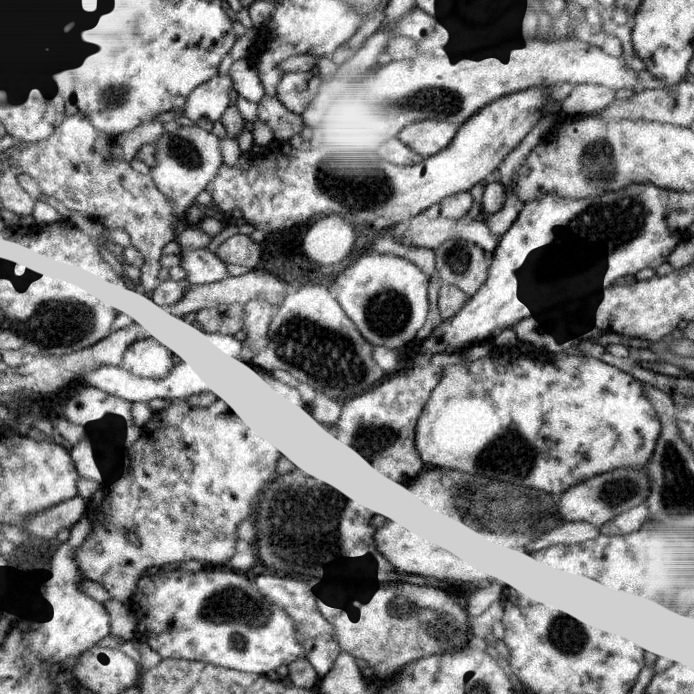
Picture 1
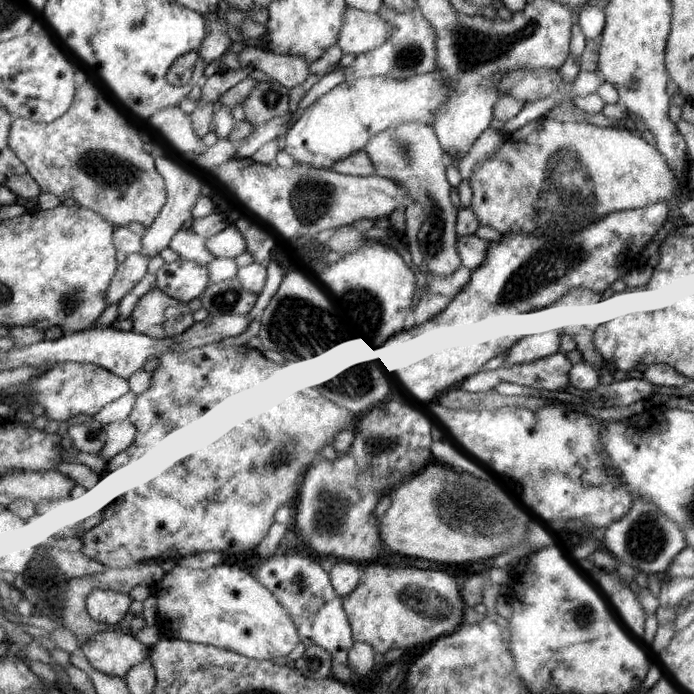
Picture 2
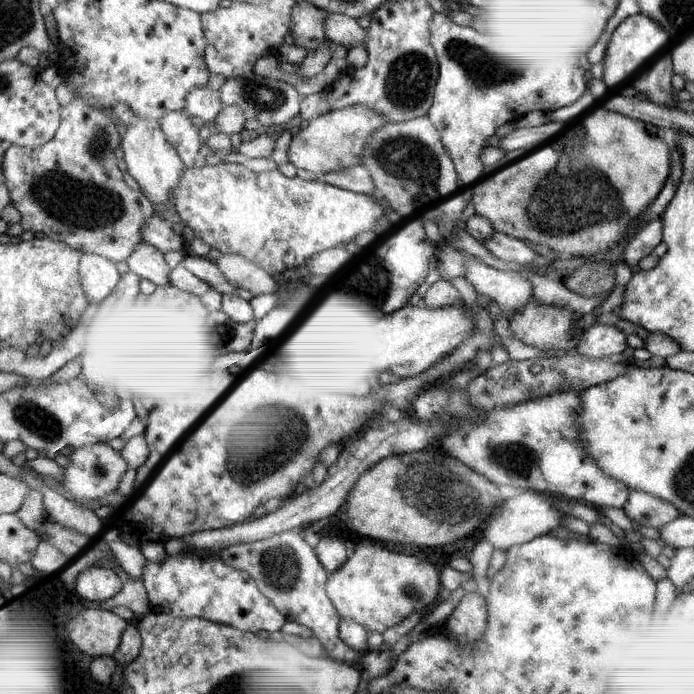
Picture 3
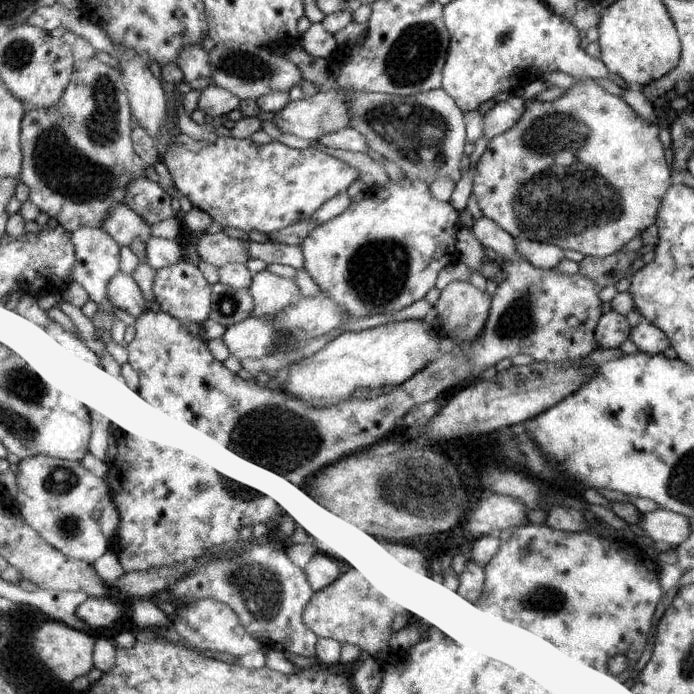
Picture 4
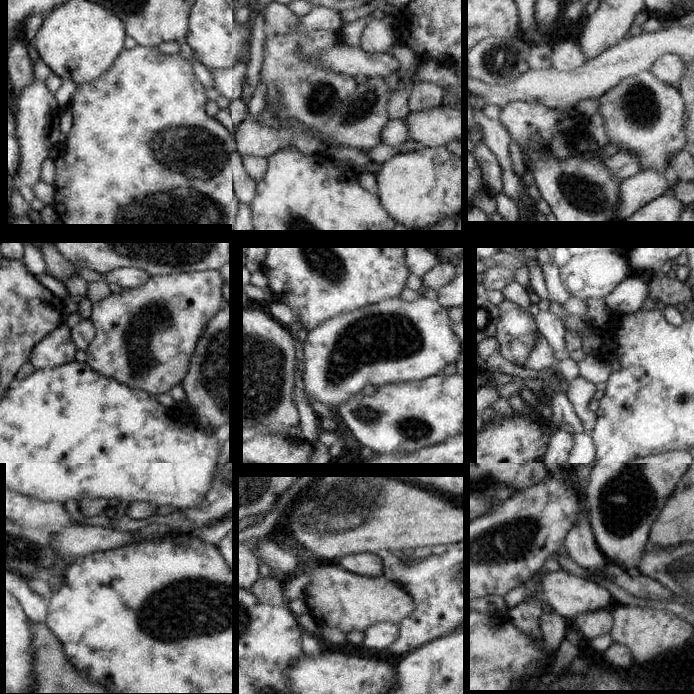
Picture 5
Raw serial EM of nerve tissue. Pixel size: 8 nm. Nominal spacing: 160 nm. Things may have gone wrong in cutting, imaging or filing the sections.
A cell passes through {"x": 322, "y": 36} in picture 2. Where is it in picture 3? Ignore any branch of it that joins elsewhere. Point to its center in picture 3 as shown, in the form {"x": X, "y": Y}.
{"x": 309, "y": 22}

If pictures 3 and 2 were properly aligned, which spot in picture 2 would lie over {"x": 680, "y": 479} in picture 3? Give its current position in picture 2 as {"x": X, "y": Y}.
{"x": 669, "y": 508}

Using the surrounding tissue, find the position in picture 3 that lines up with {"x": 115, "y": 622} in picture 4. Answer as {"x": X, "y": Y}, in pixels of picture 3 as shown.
{"x": 127, "y": 596}

